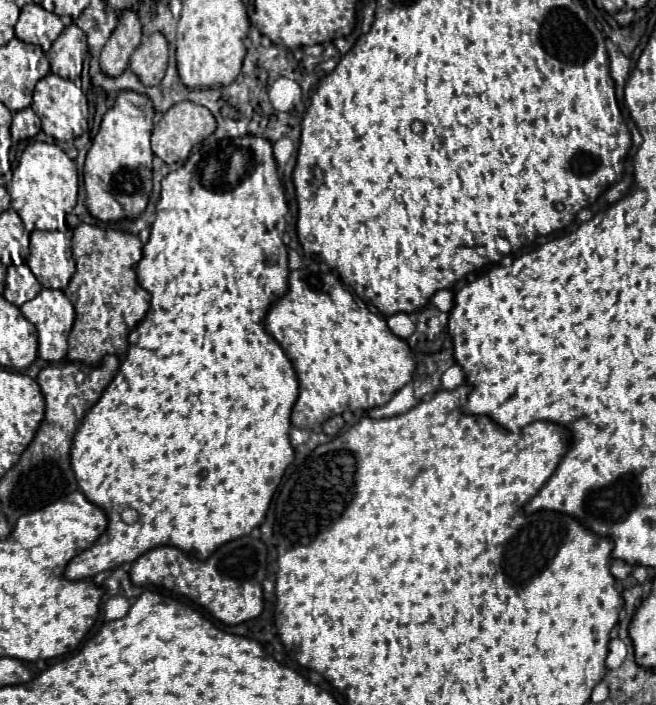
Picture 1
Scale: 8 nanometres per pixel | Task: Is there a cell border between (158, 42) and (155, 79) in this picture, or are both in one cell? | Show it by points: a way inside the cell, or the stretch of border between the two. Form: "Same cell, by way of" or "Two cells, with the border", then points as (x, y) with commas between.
Same cell, by way of (159, 61)

